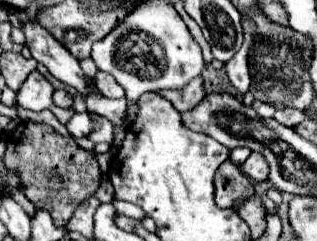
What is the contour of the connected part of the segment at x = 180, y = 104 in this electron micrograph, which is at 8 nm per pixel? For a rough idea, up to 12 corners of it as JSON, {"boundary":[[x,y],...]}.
{"boundary":[[202,77],[182,89],[156,91],[180,113],[190,111],[204,97]]}

